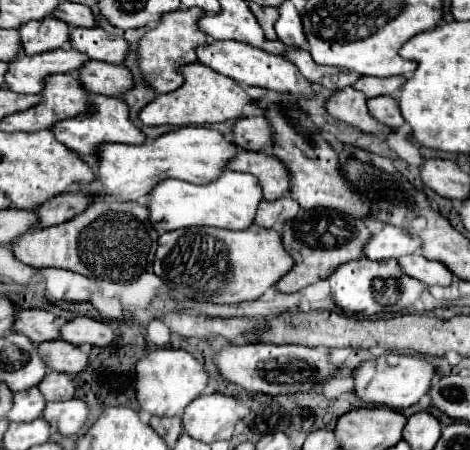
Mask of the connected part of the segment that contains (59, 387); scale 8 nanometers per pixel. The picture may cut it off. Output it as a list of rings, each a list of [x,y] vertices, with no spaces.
[[[47,372],[45,380],[41,380],[41,384],[37,384],[37,388],[41,390],[41,394],[45,396],[47,402],[51,400],[71,400],[73,398],[73,378],[69,374],[63,372]]]

